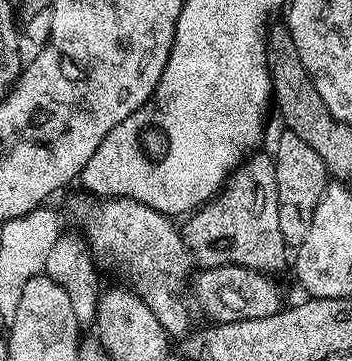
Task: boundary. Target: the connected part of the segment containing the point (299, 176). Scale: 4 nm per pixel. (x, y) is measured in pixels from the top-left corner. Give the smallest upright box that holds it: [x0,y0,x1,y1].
[273,131,329,250]

